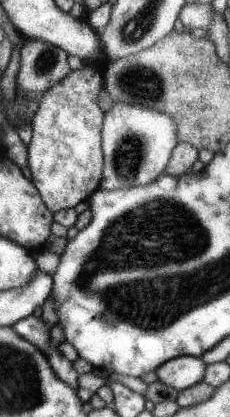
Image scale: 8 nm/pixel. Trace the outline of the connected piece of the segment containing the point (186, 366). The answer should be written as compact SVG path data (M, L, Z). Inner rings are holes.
M181 355L164 362L155 372L166 386L180 392L203 381L207 366L200 357Z

